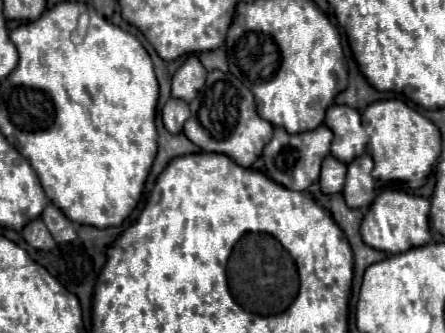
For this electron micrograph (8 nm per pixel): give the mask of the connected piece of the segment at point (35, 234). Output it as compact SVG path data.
M34 219L32 223L28 223L22 231L22 237L26 239L28 245L32 245L40 251L52 251L56 247L56 241L52 239L50 231L44 227L42 219Z

